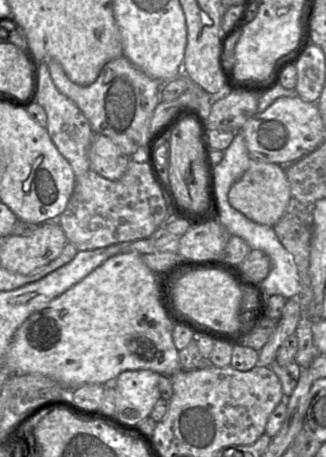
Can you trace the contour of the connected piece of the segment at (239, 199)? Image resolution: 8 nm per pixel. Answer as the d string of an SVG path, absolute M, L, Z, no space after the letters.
M253 161L228 193L230 205L250 220L274 227L283 216L290 201L290 183L283 166L275 163Z

